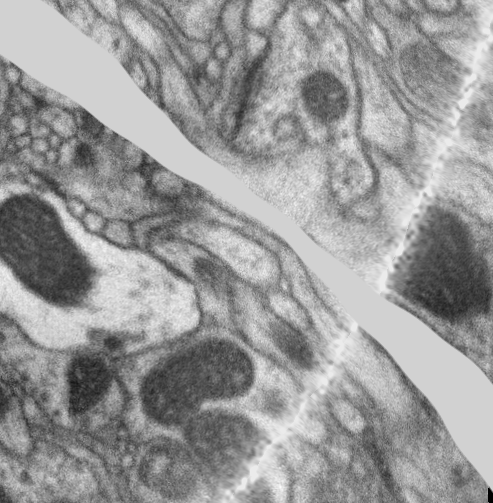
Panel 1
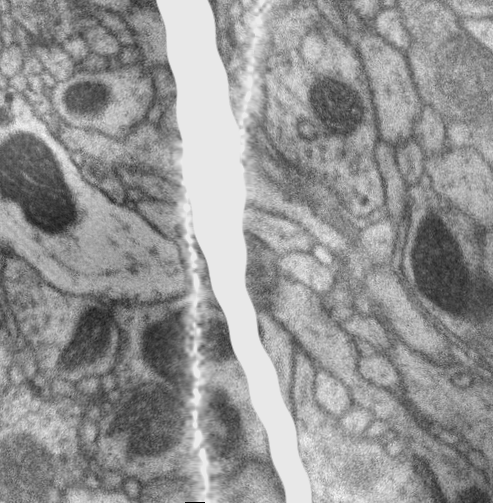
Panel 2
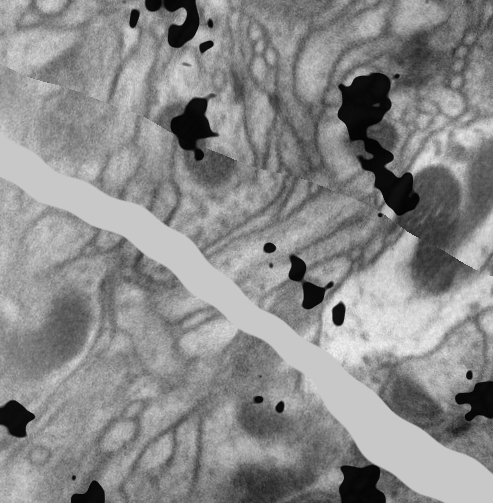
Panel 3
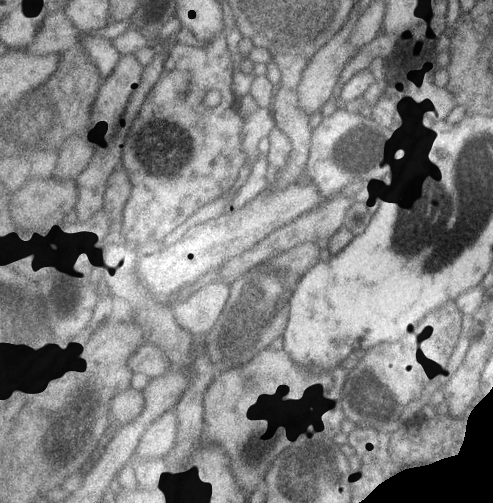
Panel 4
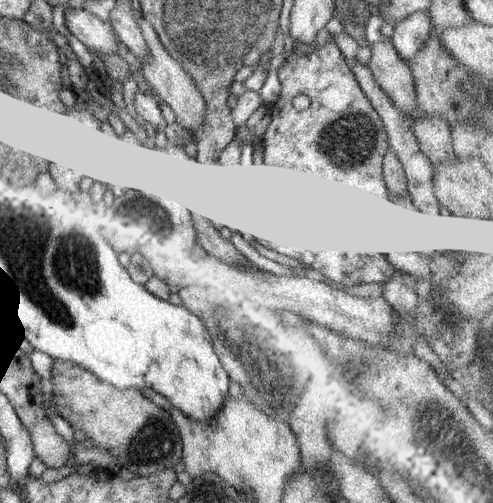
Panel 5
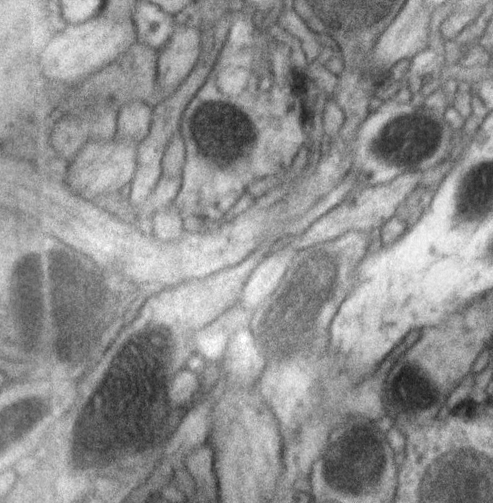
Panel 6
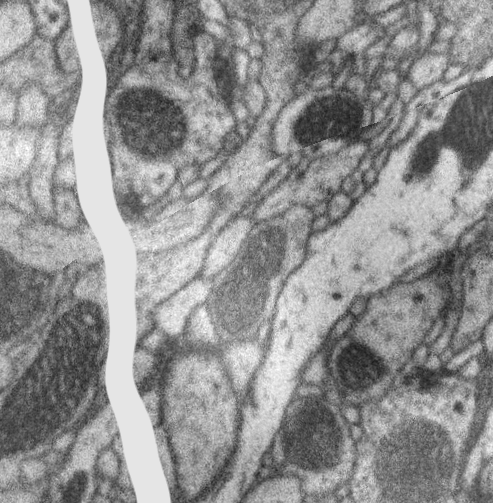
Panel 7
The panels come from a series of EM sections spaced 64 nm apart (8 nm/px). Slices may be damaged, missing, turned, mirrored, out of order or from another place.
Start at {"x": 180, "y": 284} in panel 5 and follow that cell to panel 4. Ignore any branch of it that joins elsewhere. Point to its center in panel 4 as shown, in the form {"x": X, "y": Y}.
{"x": 323, "y": 224}

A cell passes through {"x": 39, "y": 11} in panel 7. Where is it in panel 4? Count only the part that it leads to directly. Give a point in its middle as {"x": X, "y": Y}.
{"x": 106, "y": 56}

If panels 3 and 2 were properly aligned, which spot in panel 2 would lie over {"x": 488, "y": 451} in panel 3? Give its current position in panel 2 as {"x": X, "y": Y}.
{"x": 6, "y": 413}

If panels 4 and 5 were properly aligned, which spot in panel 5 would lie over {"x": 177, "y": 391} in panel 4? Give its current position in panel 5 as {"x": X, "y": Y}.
{"x": 328, "y": 435}

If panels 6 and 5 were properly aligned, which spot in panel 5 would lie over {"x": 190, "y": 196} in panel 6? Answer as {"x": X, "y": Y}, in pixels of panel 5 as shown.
{"x": 372, "y": 263}

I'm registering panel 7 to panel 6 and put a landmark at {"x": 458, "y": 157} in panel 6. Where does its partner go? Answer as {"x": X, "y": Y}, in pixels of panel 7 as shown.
{"x": 404, "y": 127}

